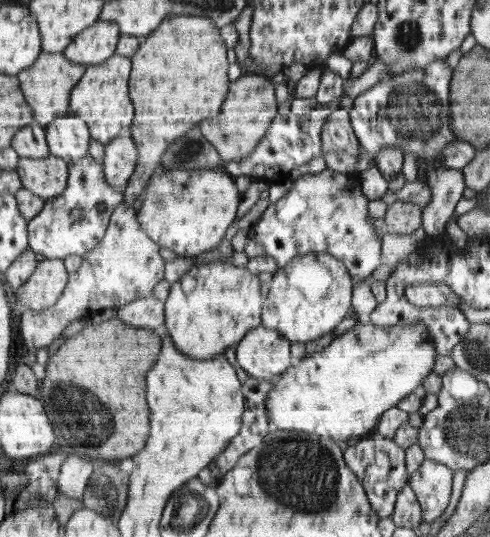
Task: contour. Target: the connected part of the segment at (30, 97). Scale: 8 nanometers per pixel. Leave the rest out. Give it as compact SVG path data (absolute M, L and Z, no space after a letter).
M42 52L31 67L21 71L19 74L20 88L32 107L34 122L47 126L52 120L65 115L71 108L73 87L80 82L86 70L85 64L73 64L62 53Z

